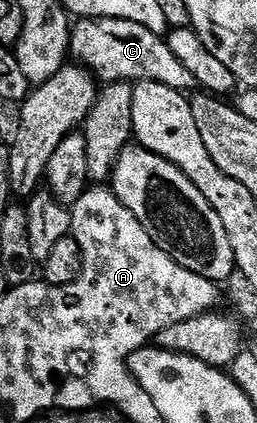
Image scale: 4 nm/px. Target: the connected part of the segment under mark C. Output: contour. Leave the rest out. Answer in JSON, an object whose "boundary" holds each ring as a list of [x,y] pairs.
{"boundary":[[[83,17],[73,22],[70,31],[69,56],[77,64],[87,68],[99,82],[155,81],[164,83],[179,91],[190,91],[195,88],[192,74],[172,55],[165,40],[159,34],[148,31],[138,23],[128,19]]]}

